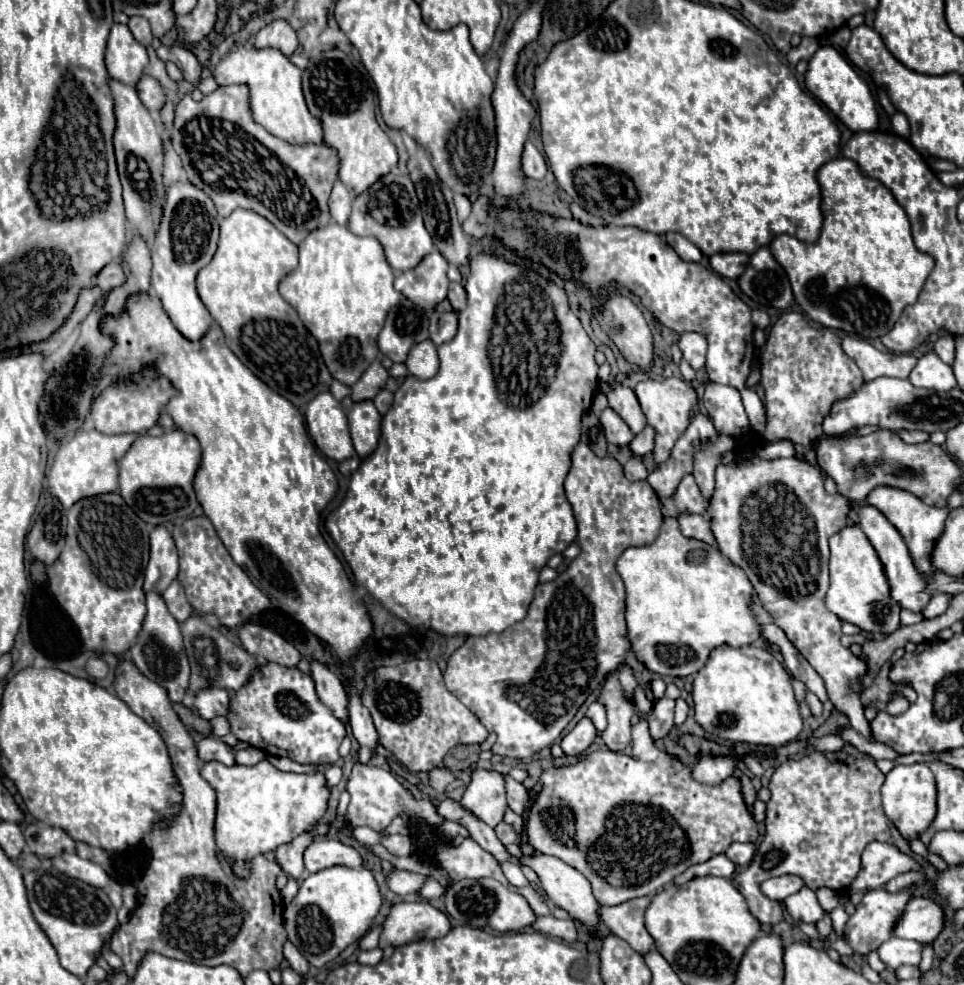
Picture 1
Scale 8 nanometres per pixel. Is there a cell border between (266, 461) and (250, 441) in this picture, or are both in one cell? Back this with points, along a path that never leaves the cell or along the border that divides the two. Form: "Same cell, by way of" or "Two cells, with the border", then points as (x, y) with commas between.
Same cell, by way of (265, 453)

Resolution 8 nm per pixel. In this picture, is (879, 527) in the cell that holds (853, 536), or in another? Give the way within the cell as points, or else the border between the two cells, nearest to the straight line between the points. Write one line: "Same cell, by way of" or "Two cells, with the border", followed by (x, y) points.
Two cells, with the border (855, 523), (866, 534), (872, 546), (876, 549), (890, 583), (891, 597), (900, 605)

